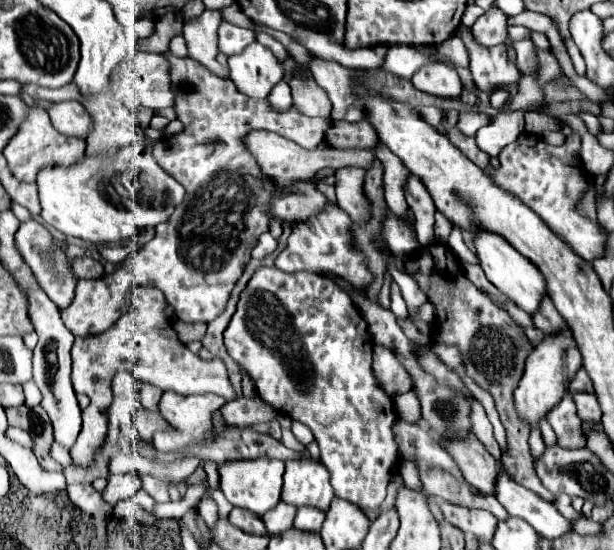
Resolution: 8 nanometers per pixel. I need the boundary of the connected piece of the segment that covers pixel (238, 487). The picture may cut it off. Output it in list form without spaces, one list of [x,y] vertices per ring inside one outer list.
[[[257,458],[257,460],[237,460],[227,462],[219,468],[221,474],[221,490],[225,498],[243,510],[251,510],[259,516],[269,512],[277,502],[281,500],[281,486],[283,486],[283,472],[285,464],[281,460],[269,460],[269,458]]]

